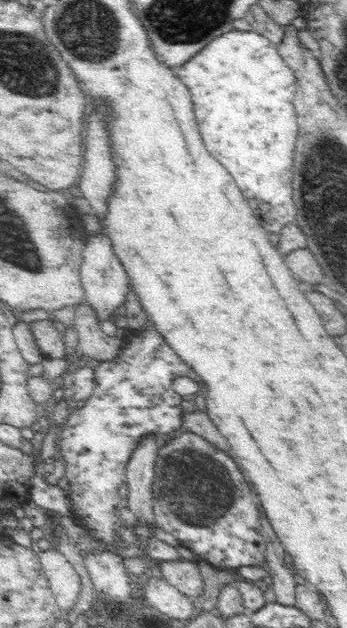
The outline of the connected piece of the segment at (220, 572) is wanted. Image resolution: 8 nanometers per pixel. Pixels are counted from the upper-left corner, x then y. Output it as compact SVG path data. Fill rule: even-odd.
M200 559L197 563L204 579L203 594L195 601L196 612L210 611L219 604L219 596L224 586L241 581L237 568L222 568Z

